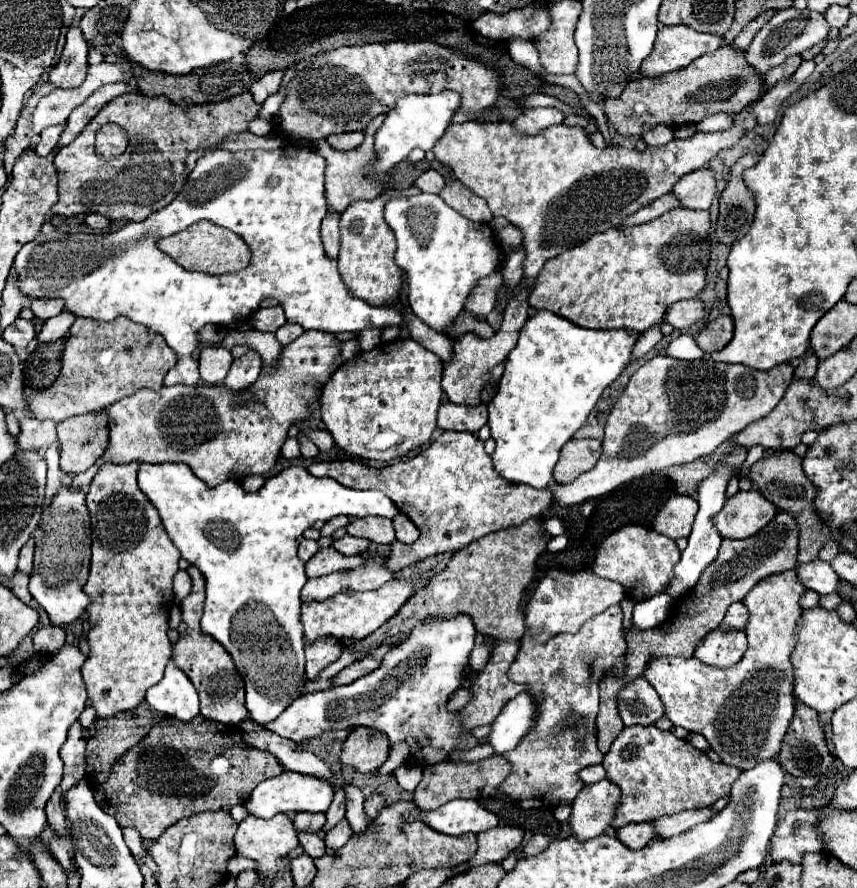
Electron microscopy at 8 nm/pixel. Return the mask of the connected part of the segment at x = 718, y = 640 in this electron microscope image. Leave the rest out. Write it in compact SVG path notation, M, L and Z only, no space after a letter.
M715 628L695 648L695 658L699 658L703 664L709 666L727 668L735 666L743 658L745 650L747 650L747 638L743 630L723 632Z

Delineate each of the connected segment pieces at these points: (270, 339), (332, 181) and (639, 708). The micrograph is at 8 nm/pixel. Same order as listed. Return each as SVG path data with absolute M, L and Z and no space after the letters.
M253 328L247 332L229 332L221 344L225 348L233 348L237 344L249 344L251 348L255 348L263 360L263 372L273 370L279 354L283 350L283 344L279 344L271 332L259 332Z
M375 116L375 120L371 120L371 124L365 128L365 140L359 148L355 150L335 150L327 144L327 140L317 140L313 142L313 148L317 154L321 154L327 160L327 168L325 168L325 198L329 204L331 212L343 212L351 202L355 200L373 200L381 194L381 184L373 178L367 176L367 172L371 170L371 166L375 164L375 132L379 130L379 126L383 124L385 116Z
M641 676L633 682L629 682L621 692L619 692L619 714L625 722L625 726L635 726L635 724L655 724L663 714L663 702L655 688Z

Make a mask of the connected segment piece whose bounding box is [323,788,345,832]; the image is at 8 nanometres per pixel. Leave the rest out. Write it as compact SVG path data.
M343 788L335 790L335 798L325 814L327 814L327 822L323 826L323 832L329 832L339 820L345 818L345 792L343 792Z

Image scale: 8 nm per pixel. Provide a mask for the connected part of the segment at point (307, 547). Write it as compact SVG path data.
M301 540L301 544L299 544L299 558L303 560L303 562L307 562L315 552L319 550L319 544L315 542L315 540Z

